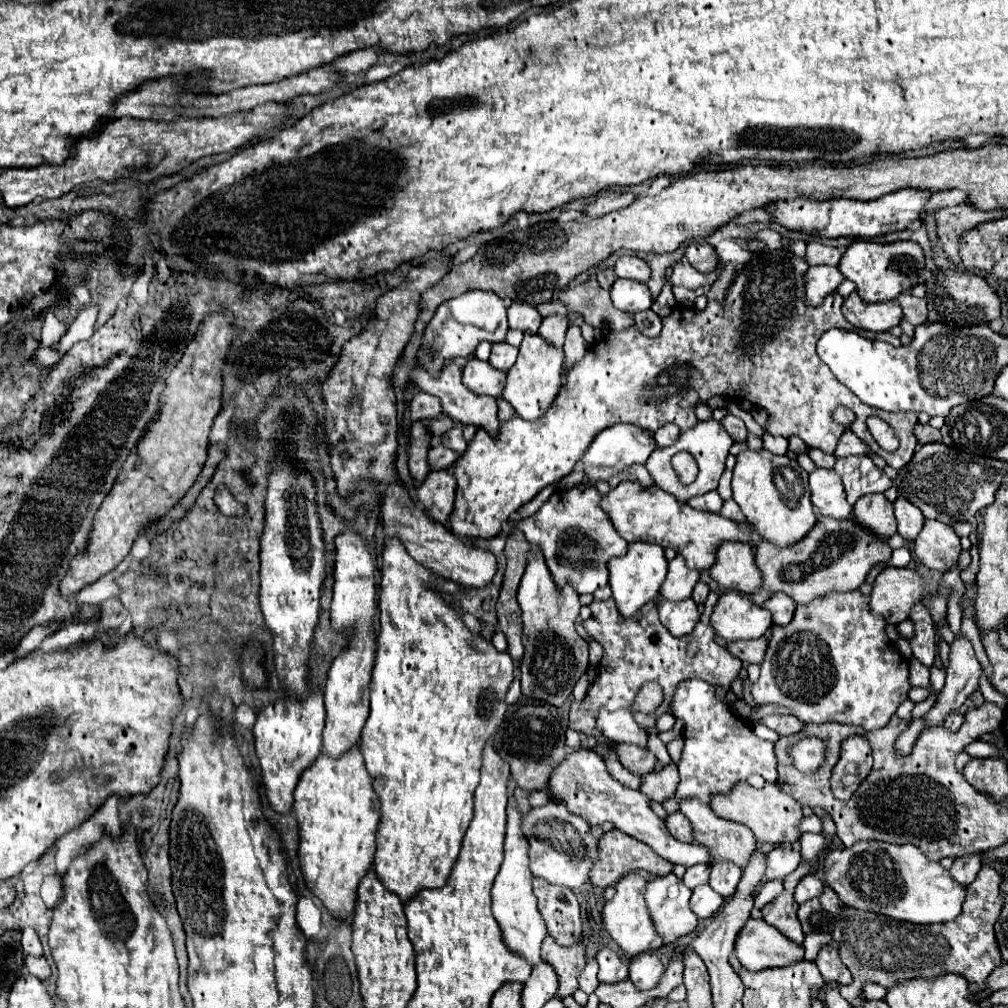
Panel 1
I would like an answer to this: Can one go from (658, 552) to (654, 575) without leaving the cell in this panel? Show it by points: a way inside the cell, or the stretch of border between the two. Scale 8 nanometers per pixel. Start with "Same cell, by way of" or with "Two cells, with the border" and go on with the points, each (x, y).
Same cell, by way of (646, 571), (652, 579)

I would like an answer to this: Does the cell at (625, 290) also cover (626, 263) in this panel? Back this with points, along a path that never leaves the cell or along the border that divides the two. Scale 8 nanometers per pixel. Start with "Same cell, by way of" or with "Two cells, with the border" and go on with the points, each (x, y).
Two cells, with the border (617, 278), (639, 281), (646, 284)

